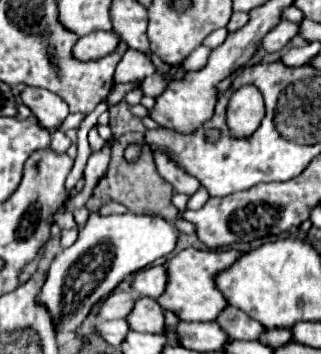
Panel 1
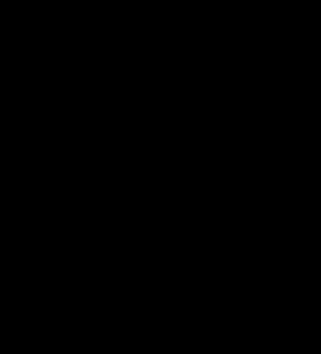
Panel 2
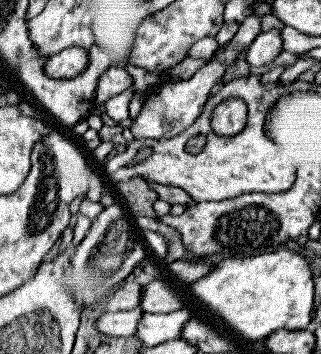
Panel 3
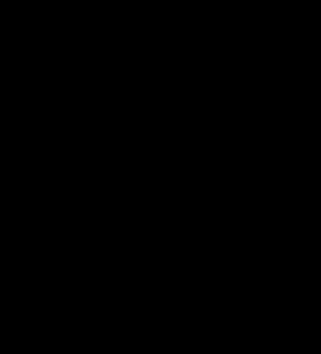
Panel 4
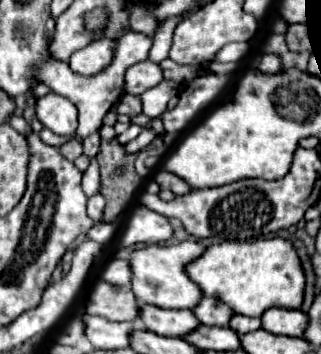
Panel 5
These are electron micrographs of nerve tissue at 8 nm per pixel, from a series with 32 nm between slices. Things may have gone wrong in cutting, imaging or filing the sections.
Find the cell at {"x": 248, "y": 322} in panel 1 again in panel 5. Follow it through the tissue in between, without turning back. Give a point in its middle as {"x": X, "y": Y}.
{"x": 212, "y": 313}

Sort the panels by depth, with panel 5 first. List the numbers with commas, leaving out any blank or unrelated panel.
5, 3, 1

